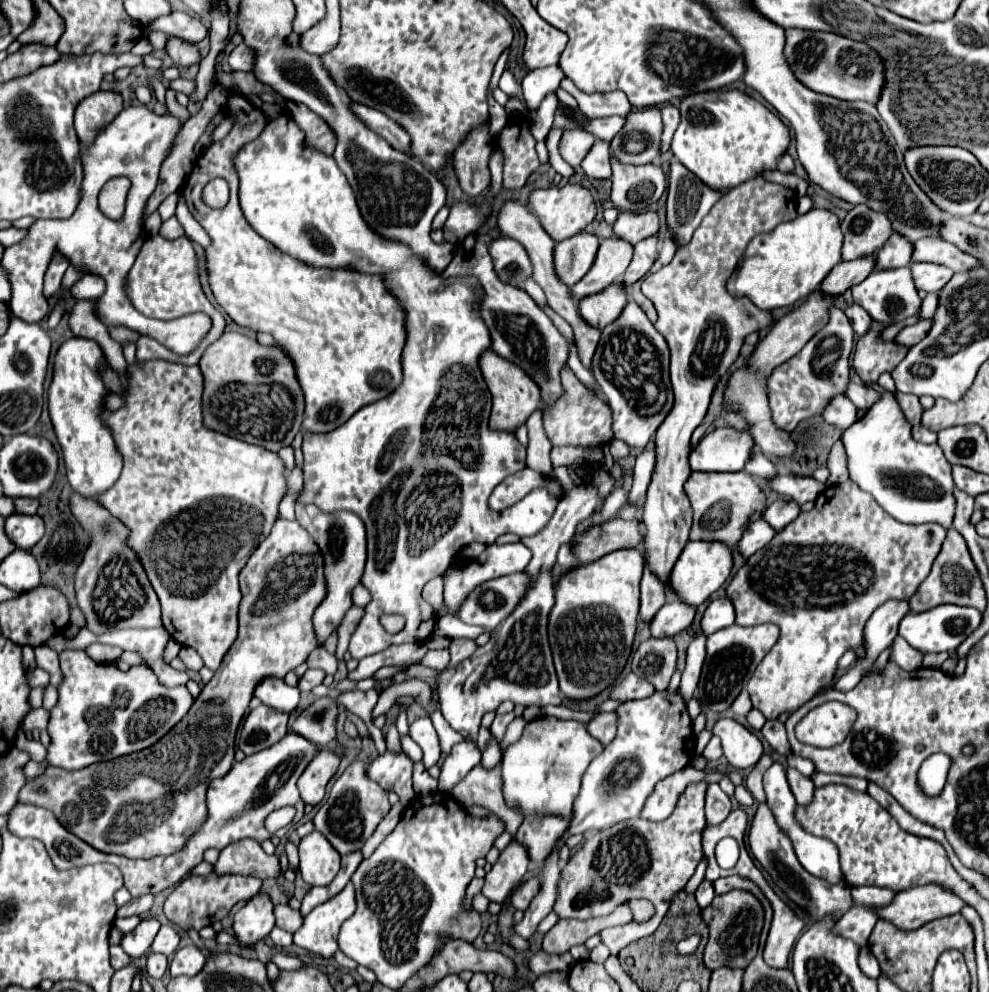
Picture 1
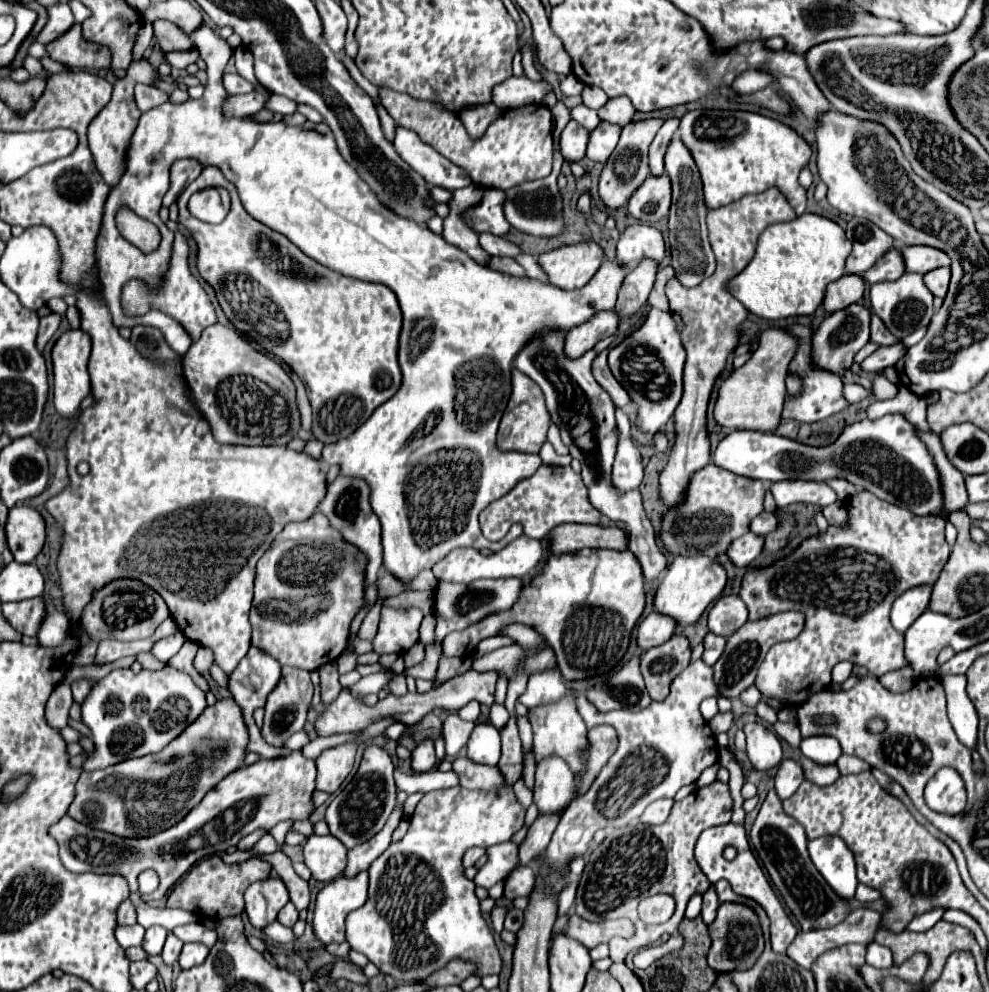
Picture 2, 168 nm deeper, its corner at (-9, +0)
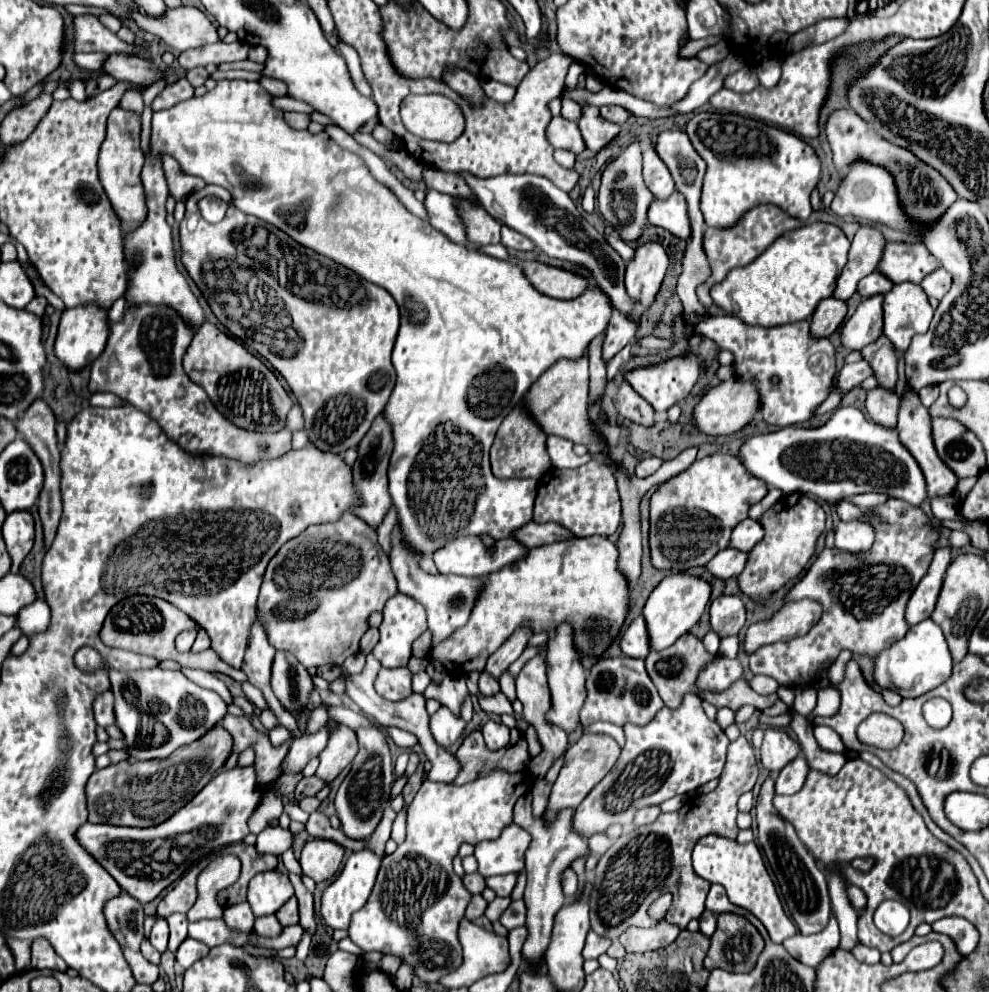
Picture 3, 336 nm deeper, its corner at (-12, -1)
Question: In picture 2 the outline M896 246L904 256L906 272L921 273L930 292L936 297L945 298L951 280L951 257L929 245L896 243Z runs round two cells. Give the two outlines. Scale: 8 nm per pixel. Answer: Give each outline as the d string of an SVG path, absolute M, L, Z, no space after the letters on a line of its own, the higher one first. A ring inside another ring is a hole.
M896 243L896 246L904 256L906 272L924 275L937 267L951 266L951 257L937 247L932 248L929 245L908 246L899 243Z
M951 266L937 267L923 275L923 281L930 292L936 297L943 297L948 292L951 280Z

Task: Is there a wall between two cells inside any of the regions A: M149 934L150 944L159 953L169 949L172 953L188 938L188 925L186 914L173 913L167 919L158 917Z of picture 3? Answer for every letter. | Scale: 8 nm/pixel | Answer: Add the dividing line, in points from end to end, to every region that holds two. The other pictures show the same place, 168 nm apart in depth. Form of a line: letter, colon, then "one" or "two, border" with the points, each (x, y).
A: two, border (166, 919), (169, 931), (167, 937), (168, 948)

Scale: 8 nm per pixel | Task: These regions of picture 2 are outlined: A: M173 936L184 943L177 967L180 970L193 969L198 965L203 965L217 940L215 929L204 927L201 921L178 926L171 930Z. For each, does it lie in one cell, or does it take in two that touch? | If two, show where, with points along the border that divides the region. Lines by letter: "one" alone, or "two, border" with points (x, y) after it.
A: two, border (184, 944), (195, 941), (201, 942), (209, 948)

